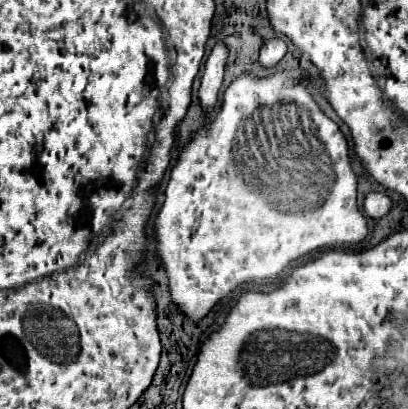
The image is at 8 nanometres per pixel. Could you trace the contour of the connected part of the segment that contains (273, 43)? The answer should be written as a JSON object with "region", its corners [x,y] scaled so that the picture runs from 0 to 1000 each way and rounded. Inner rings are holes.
{"region":[[[669,93],[669,98],[654,98],[645,112],[640,112],[640,127],[635,127],[635,152],[650,161],[650,166],[664,166],[674,161],[703,127],[703,108],[684,93]]]}

